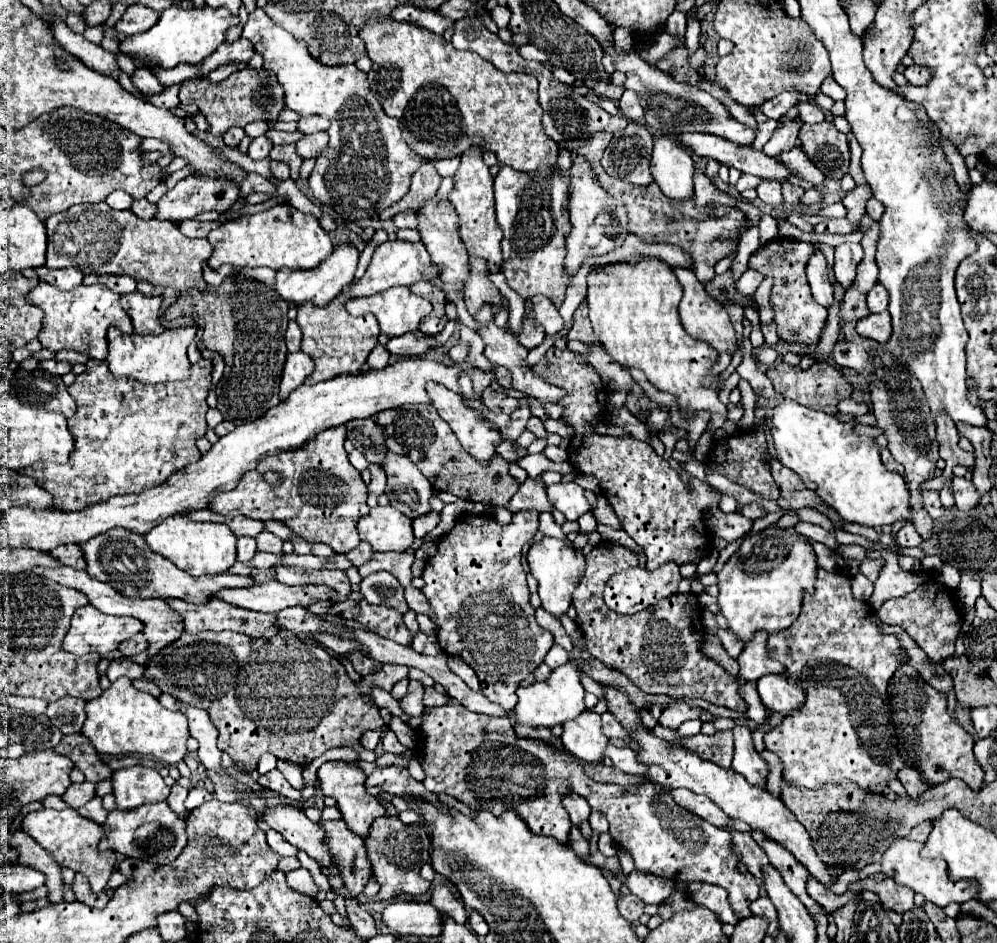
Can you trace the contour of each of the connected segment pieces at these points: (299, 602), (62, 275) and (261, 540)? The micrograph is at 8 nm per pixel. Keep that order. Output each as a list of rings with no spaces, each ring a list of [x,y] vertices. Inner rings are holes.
[[[268,580],[252,588],[224,588],[216,598],[256,612],[280,612],[290,606],[310,606],[320,600],[332,600],[334,590],[326,586],[286,586]]]
[[[40,266],[40,268],[36,270],[36,274],[38,274],[40,280],[44,280],[44,282],[48,282],[48,284],[52,284],[52,286],[58,286],[58,288],[62,288],[62,290],[72,290],[72,288],[80,286],[80,284],[82,284],[82,278],[84,278],[84,274],[82,274],[78,268],[50,270],[50,268],[46,268],[46,266]]]
[[[260,532],[256,536],[256,542],[258,542],[258,550],[260,552],[272,552],[272,554],[282,554],[282,540],[270,532]]]

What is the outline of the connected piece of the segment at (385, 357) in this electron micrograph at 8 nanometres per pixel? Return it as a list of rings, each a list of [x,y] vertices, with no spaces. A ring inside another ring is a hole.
[[[378,344],[374,350],[372,350],[372,354],[368,356],[368,366],[370,368],[384,368],[384,366],[388,366],[390,358],[390,352],[386,350],[386,346],[382,346],[382,344]]]

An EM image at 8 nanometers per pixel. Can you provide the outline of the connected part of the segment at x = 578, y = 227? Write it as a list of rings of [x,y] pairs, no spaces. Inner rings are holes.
[[[578,156],[574,160],[574,164],[570,168],[570,176],[572,176],[572,182],[570,182],[570,224],[572,224],[572,230],[566,236],[565,265],[566,271],[571,274],[570,281],[572,281],[586,256],[590,256],[592,252],[610,252],[616,246],[610,246],[610,238],[606,238],[606,230],[602,226],[594,224],[596,216],[602,210],[612,208],[612,204],[614,204],[612,196],[602,188],[600,180],[594,176],[594,170],[590,168],[590,164],[582,156]]]

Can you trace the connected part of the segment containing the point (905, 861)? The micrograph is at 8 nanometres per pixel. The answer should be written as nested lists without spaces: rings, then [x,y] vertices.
[[[900,838],[896,840],[882,856],[880,862],[872,864],[872,866],[866,866],[862,870],[844,870],[834,886],[832,886],[832,892],[834,894],[844,894],[848,890],[848,884],[850,882],[856,882],[856,880],[862,880],[870,874],[876,874],[876,872],[884,872],[886,876],[890,876],[896,884],[902,884],[902,886],[908,886],[912,888],[914,892],[922,894],[926,898],[926,902],[932,902],[940,908],[946,908],[950,902],[968,902],[972,898],[978,898],[978,886],[976,884],[970,884],[970,882],[952,882],[950,876],[946,876],[946,860],[942,858],[934,858],[934,860],[928,860],[928,858],[922,858],[920,856],[920,850],[922,850],[924,844],[920,842],[912,842],[908,838]]]

